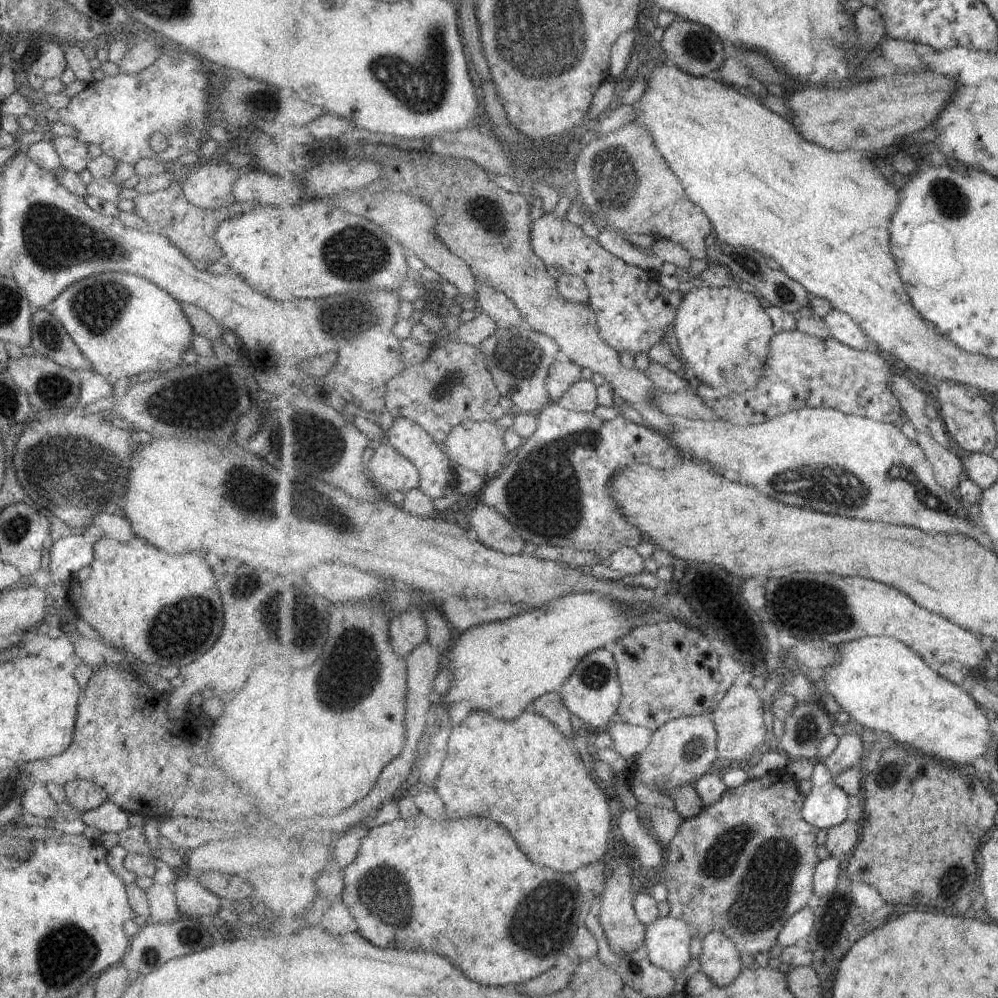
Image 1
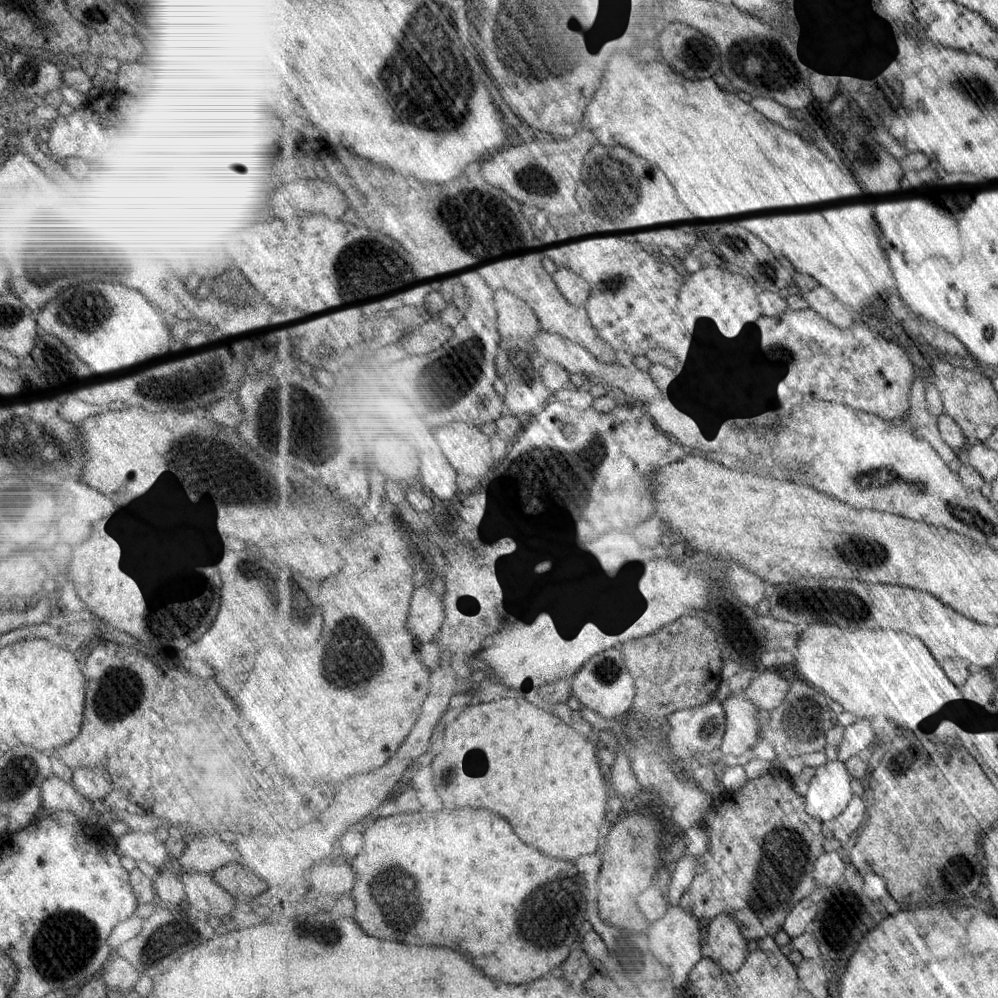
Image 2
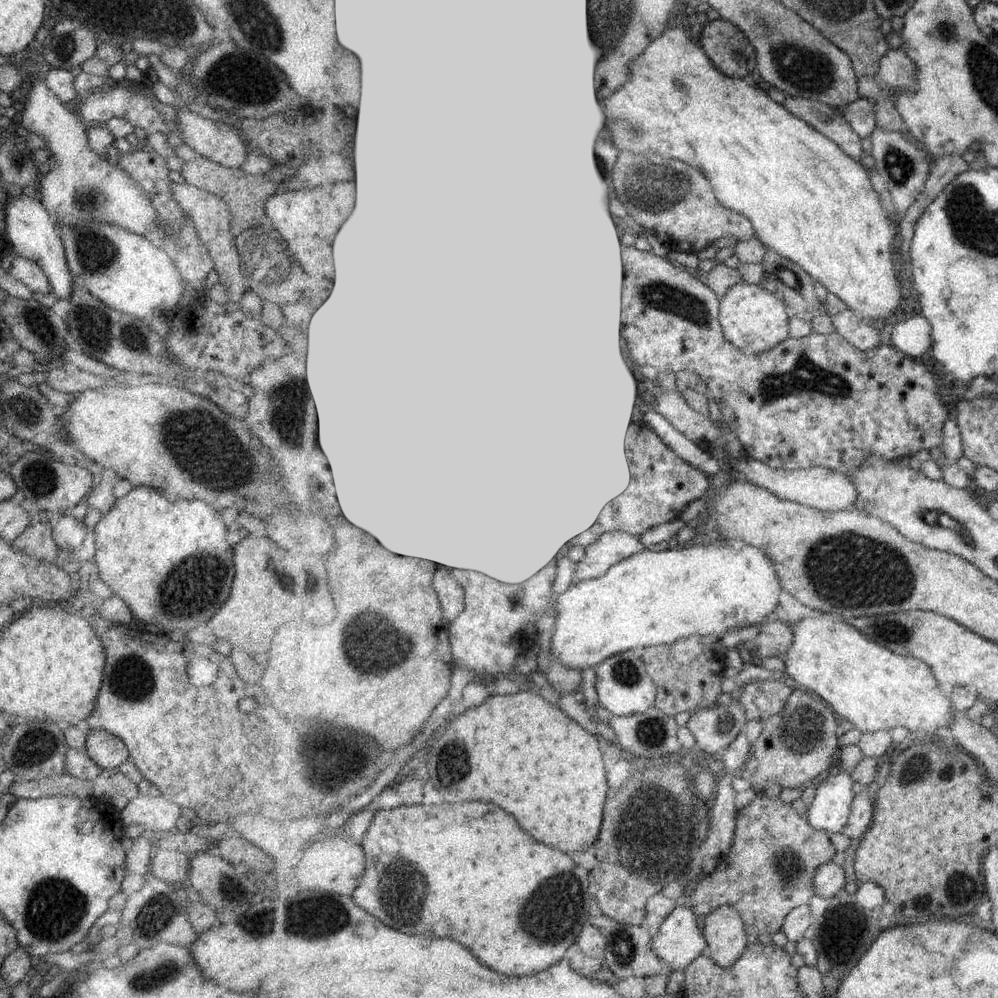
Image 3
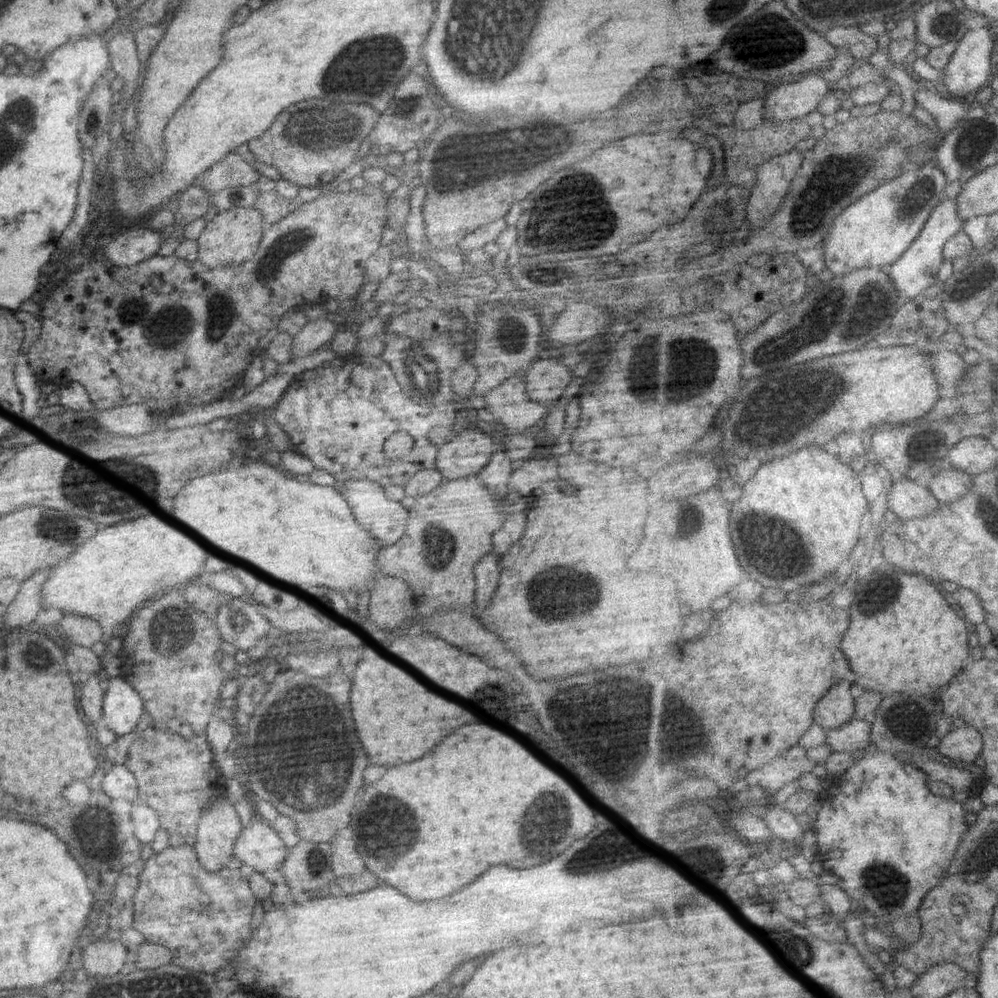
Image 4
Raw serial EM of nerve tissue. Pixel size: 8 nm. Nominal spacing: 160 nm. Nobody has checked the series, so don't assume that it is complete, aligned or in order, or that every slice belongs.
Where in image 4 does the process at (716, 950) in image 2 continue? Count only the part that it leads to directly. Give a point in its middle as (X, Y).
(218, 825)

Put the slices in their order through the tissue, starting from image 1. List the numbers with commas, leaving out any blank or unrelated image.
1, 2, 3, 4

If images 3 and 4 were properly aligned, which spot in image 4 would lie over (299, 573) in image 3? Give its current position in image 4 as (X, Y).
(661, 532)

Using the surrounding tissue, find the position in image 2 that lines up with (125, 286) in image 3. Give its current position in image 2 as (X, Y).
(96, 334)

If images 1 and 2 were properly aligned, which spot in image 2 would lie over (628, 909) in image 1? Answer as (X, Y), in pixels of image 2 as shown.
(627, 907)

